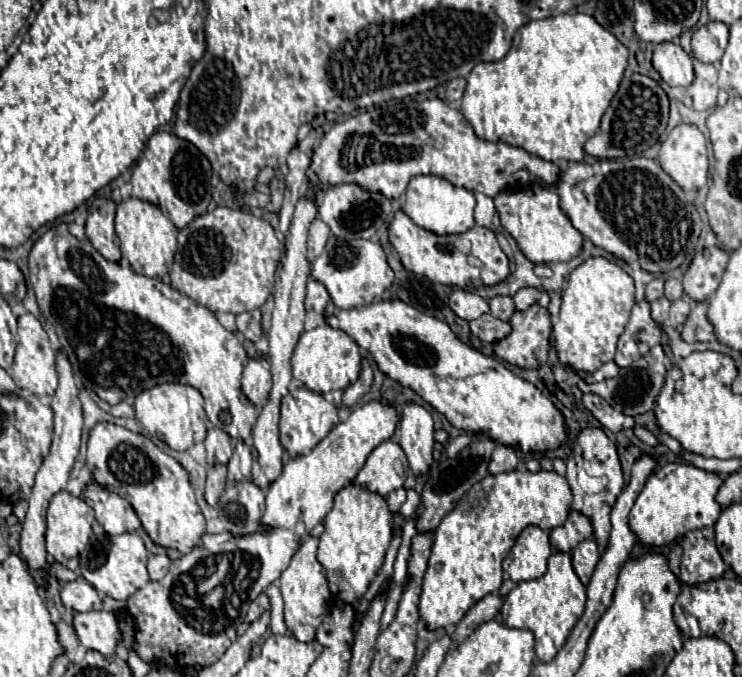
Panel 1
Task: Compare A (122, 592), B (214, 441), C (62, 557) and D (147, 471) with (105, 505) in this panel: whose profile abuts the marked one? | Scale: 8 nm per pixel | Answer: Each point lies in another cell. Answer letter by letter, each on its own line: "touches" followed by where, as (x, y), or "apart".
A: touches (120, 534)
B: apart
C: touches (90, 508)
D: touches (124, 498)

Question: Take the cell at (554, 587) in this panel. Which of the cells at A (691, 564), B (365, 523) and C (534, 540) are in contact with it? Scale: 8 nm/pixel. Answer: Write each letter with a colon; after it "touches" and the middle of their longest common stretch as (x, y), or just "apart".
A: apart
B: apart
C: touches (539, 576)

